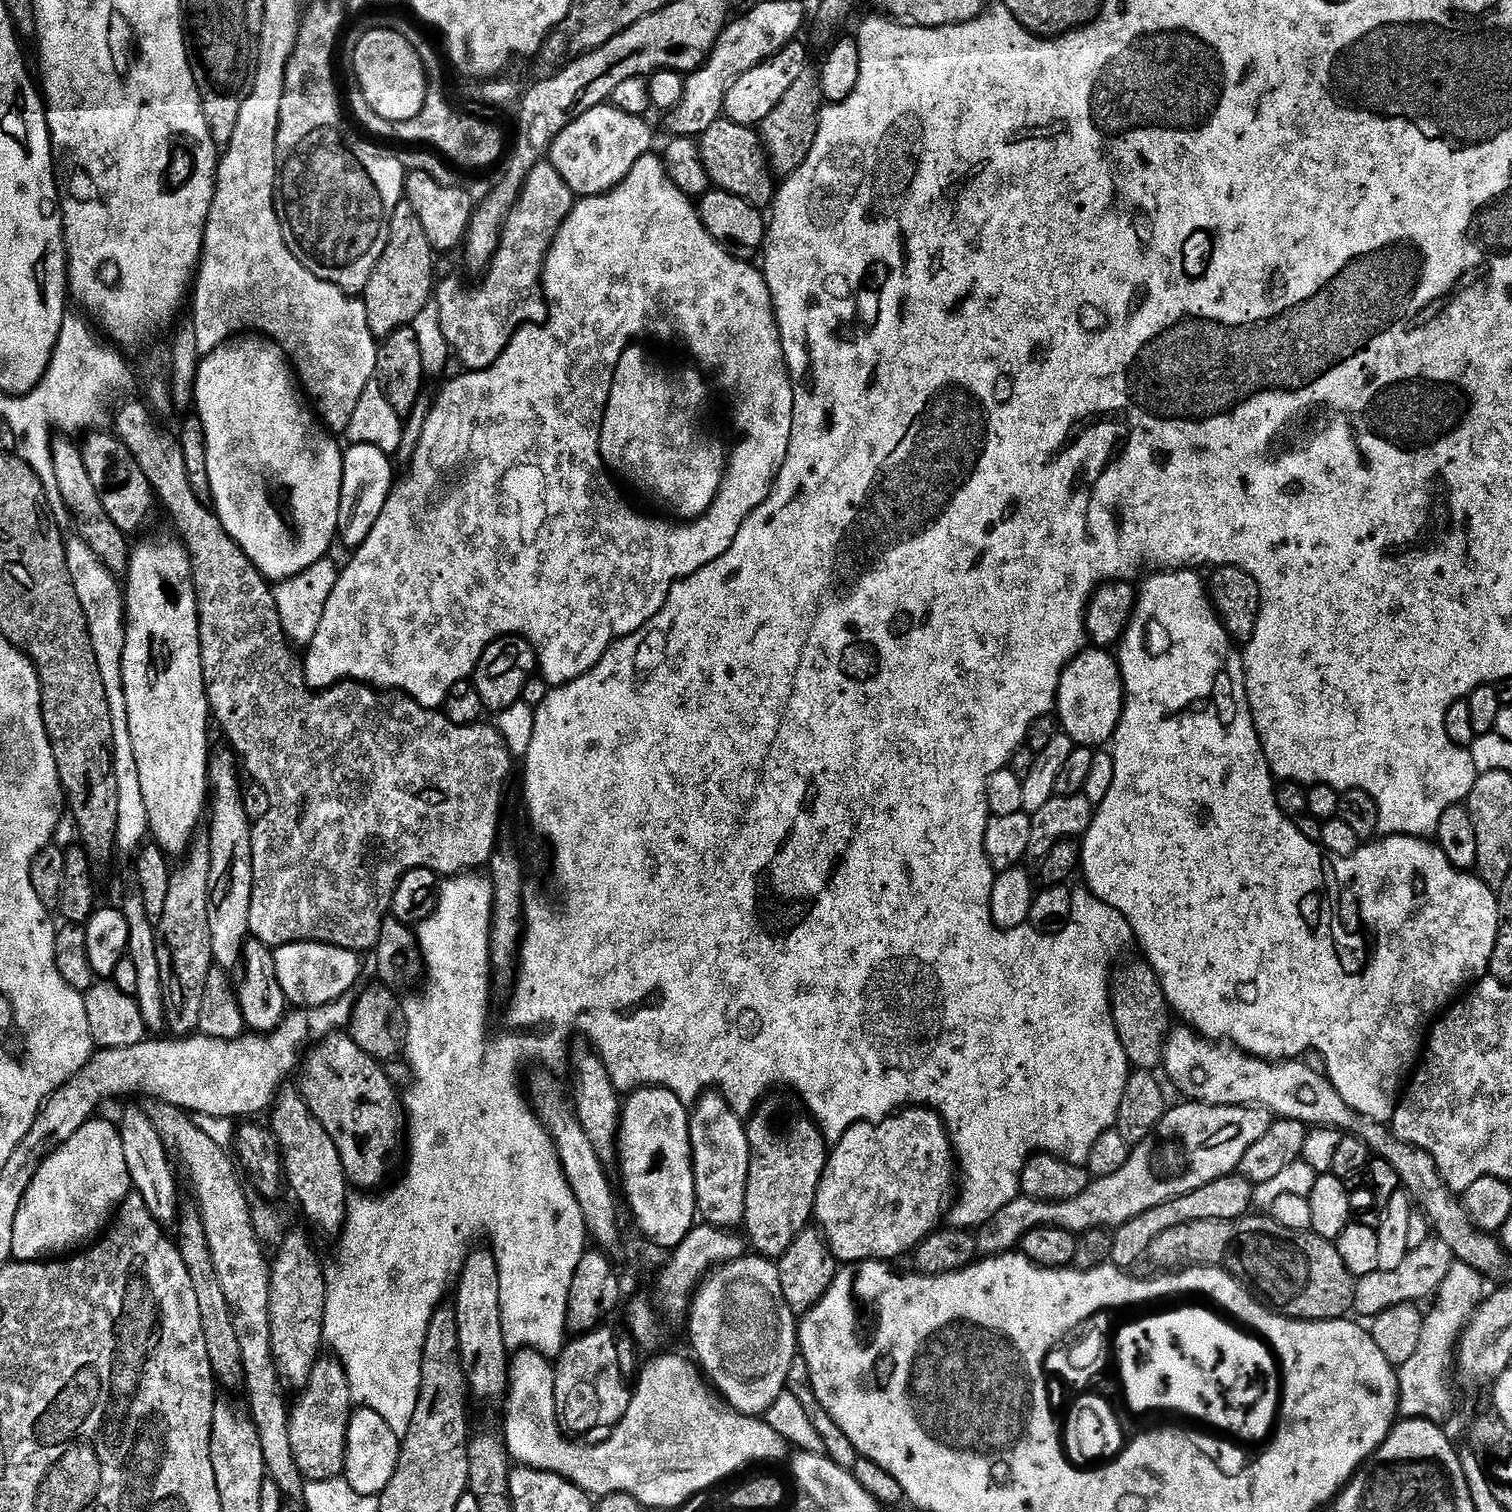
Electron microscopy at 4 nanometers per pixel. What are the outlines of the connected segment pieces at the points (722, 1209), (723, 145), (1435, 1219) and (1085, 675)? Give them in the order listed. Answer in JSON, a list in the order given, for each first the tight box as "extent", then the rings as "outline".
[{"extent":[690,1094,750,1230],"outline":[[[704,1094],[696,1101],[690,1112],[690,1142],[692,1143],[692,1177],[694,1178],[694,1186],[696,1187],[696,1211],[708,1224],[713,1224],[716,1228],[728,1228],[724,1230],[732,1230],[732,1227],[743,1225],[744,1211],[746,1210],[746,1182],[748,1181],[748,1171],[750,1170],[750,1150],[748,1149],[748,1129],[745,1121],[737,1116],[736,1112],[727,1100],[719,1094]]]},{"extent":[698,122,774,206],"outline":[[[717,122],[699,137],[698,151],[708,172],[708,179],[719,191],[735,196],[753,206],[771,205],[774,200],[774,173],[769,165],[762,140],[751,127],[731,122]]]},{"extent":[1374,1136,1504,1271],"outline":[[[1386,1136],[1374,1146],[1380,1157],[1395,1173],[1397,1173],[1403,1187],[1409,1195],[1419,1204],[1428,1223],[1436,1235],[1438,1242],[1461,1264],[1473,1271],[1486,1264],[1488,1258],[1504,1258],[1501,1247],[1491,1241],[1489,1235],[1476,1231],[1470,1221],[1461,1211],[1461,1203],[1446,1189],[1446,1185],[1440,1178],[1440,1173],[1435,1162],[1429,1155],[1414,1148],[1409,1144],[1403,1144],[1393,1137]]]},{"extent":[1055,659,1124,749],"outline":[[[1077,659],[1074,668],[1076,676],[1064,674],[1056,687],[1055,715],[1060,715],[1062,732],[1081,748],[1099,749],[1099,744],[1107,745],[1120,725],[1120,715],[1124,712],[1124,680],[1104,660]]]}]

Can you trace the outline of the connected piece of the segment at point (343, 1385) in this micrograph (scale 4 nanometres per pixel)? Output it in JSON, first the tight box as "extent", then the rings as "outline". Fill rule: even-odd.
{"extent":[288,1358,354,1482],"outline":[[[321,1358],[312,1367],[308,1384],[299,1393],[300,1401],[290,1408],[288,1434],[300,1476],[308,1482],[337,1479],[344,1471],[344,1442],[354,1403],[347,1374],[337,1359]]]}

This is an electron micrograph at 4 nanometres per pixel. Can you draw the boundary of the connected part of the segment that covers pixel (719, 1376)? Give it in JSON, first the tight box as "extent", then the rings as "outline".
{"extent":[686,1266,798,1417],"outline":[[[724,1266],[721,1272],[713,1271],[700,1284],[702,1294],[694,1294],[690,1315],[694,1324],[686,1324],[686,1332],[692,1335],[692,1348],[704,1367],[703,1375],[712,1379],[712,1384],[728,1399],[727,1407],[741,1416],[763,1417],[776,1400],[785,1395],[791,1363],[798,1352],[798,1316],[784,1303],[779,1271],[772,1270],[768,1276],[768,1288],[764,1280],[750,1282],[750,1274],[742,1278],[742,1270],[736,1266]]]}

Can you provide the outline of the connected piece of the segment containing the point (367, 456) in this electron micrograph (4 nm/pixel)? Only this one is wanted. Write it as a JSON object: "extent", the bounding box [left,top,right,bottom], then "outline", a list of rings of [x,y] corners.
{"extent":[338,444,394,550],"outline":[[[356,444],[352,446],[352,449],[349,450],[348,453],[344,456],[344,476],[342,472],[342,479],[339,481],[338,484],[338,503],[343,512],[343,520],[342,520],[342,527],[339,529],[338,532],[338,540],[345,544],[348,547],[348,550],[355,550],[359,548],[360,543],[363,542],[364,539],[370,534],[370,530],[374,526],[374,522],[378,522],[378,514],[382,514],[382,506],[386,506],[386,502],[388,501],[388,495],[391,494],[392,489],[394,487],[394,479],[392,480],[392,464],[390,461],[389,453],[387,452],[380,452],[376,448],[369,447],[368,444]]]}

